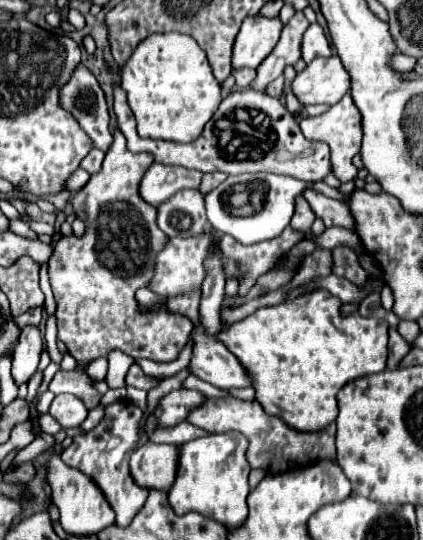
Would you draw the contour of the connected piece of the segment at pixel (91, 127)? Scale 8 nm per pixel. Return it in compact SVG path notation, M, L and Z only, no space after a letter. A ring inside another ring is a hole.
M80 65L74 71L70 83L62 87L60 97L62 105L80 121L82 129L92 139L94 147L98 147L100 151L110 149L112 133L108 131L106 97L96 77L84 65Z

